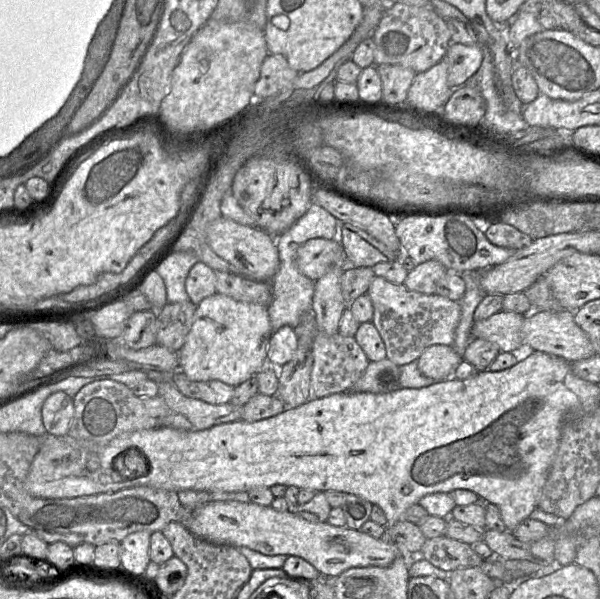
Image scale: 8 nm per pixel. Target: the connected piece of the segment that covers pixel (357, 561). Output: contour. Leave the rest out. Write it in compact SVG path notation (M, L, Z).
M212 501L192 510L191 523L187 528L193 535L213 544L227 544L234 547L244 546L267 556L298 556L313 565L325 577L336 578L342 572L353 567L388 567L400 550L387 538L374 538L353 530L347 526L337 527L328 522L313 523L288 510L276 511L271 506L260 506L256 503L238 501Z

